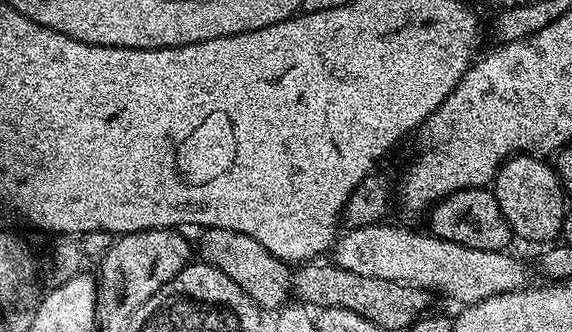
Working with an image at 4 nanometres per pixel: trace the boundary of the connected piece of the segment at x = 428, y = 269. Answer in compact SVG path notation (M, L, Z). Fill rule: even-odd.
M380 222L348 229L332 249L334 265L359 276L375 276L436 293L439 291L463 306L479 303L489 296L524 289L528 285L526 266L511 252L467 248L430 232L423 235L387 224Z

